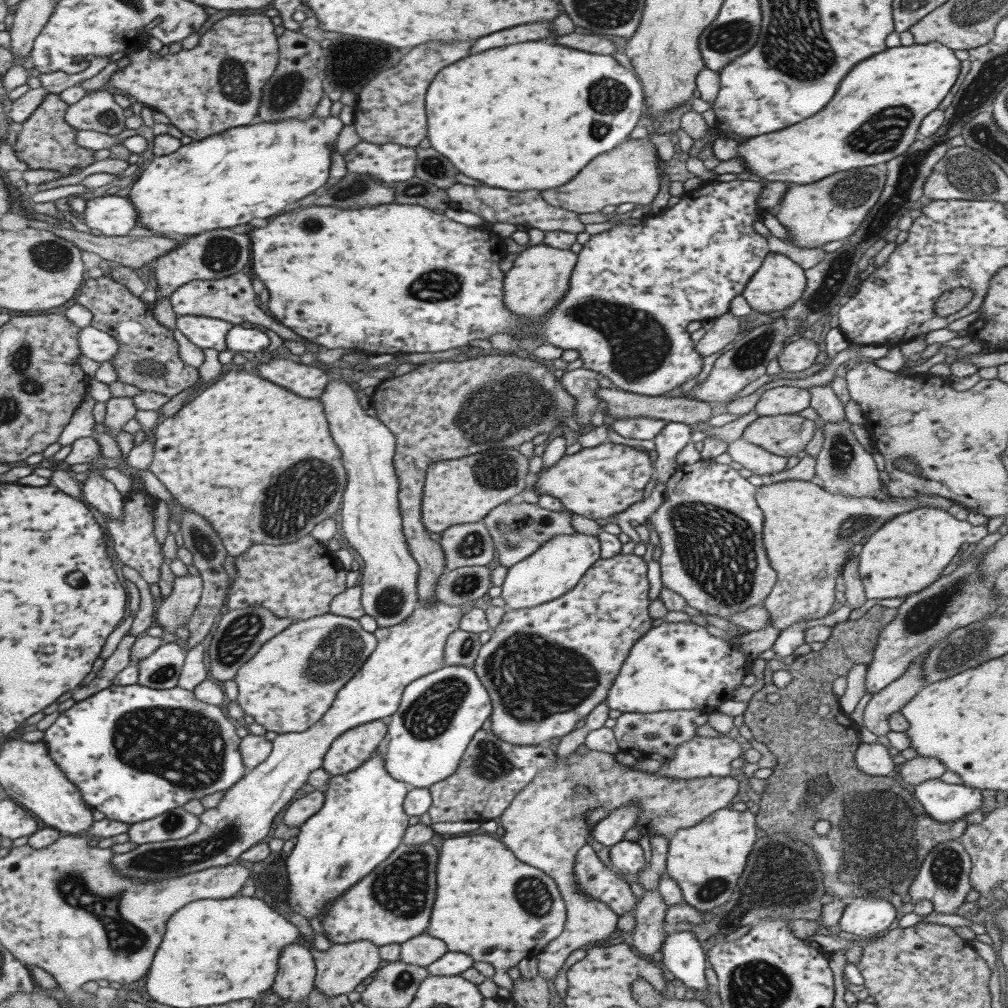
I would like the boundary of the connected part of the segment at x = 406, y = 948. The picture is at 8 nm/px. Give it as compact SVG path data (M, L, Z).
M423 932L400 944L398 960L405 964L426 968L447 951L444 942L431 938Z

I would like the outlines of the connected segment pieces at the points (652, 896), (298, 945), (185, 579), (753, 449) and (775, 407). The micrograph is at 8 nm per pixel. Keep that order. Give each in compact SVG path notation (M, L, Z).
M657 889L644 890L634 908L635 924L629 938L631 948L640 956L649 957L662 947L667 928L663 922L667 908Z
M298 940L288 944L280 952L277 968L275 982L273 982L269 990L281 999L279 1005L301 1003L301 1001L307 1000L307 995L309 995L314 988L315 977L315 966L307 947Z
M186 574L185 576L174 576L174 581L171 593L161 598L159 607L154 614L154 622L159 623L161 628L174 634L175 628L187 626L189 616L195 610L195 605L199 602L199 597L202 591L202 578L200 576L193 576Z
M742 436L729 443L726 452L741 468L746 468L764 479L769 474L784 470L787 459L747 442Z
M777 386L764 391L752 409L758 416L797 414L811 406L810 392L793 386Z

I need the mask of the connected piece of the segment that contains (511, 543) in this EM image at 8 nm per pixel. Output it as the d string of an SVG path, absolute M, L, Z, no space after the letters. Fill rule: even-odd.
M499 504L482 519L484 526L492 538L494 550L497 551L499 566L505 568L527 559L527 556L537 551L544 542L557 535L573 535L571 527L571 513L551 512L543 510L538 504Z

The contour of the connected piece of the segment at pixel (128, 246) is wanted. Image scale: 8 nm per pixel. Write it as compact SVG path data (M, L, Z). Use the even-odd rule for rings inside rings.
M60 225L55 229L49 231L55 233L59 238L64 238L69 242L72 242L79 250L86 250L97 254L102 259L108 260L118 264L118 266L127 266L127 268L141 268L143 264L149 264L154 262L155 259L171 252L174 248L178 247L179 241L171 240L166 237L153 236L151 234L147 236L137 235L121 235L121 236L105 236L105 235L92 235L91 233L77 232L74 229L69 230Z

